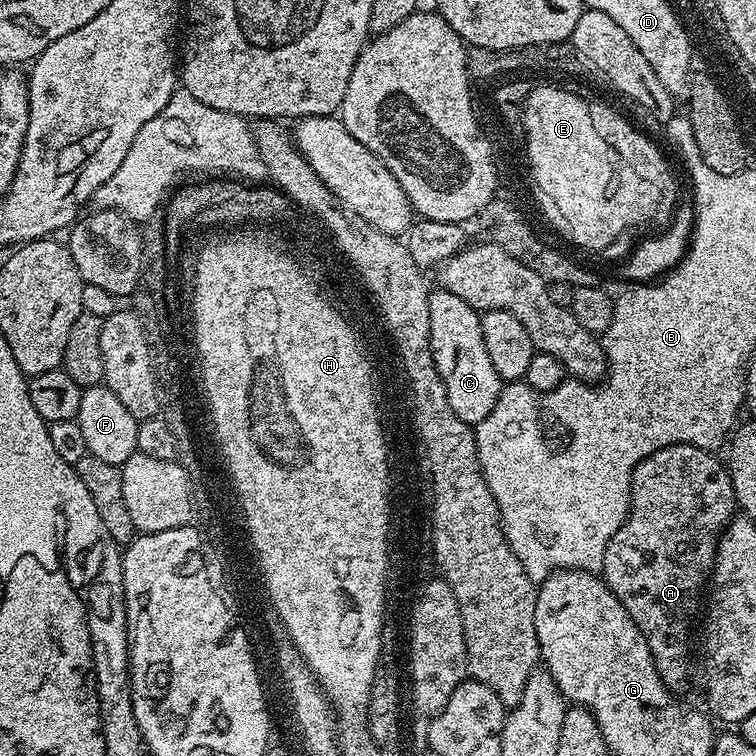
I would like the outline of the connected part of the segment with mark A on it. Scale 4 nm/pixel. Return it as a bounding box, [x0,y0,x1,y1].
[602,444,737,690]

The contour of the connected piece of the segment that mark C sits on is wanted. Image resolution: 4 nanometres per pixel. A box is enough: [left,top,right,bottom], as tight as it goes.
[429,286,502,426]

